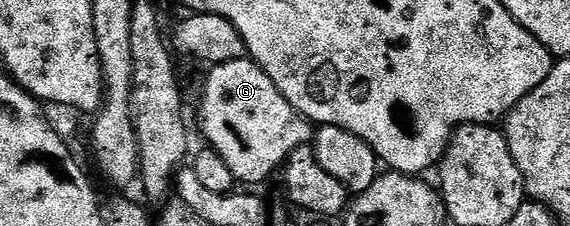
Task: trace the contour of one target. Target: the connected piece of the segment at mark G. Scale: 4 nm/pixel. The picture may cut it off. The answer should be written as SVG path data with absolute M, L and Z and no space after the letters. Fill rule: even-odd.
M252 58L214 64L208 72L209 77L201 88L201 105L197 108L197 116L201 119L201 132L205 135L204 143L218 152L237 182L242 185L261 184L276 168L278 171L284 165L296 148L304 144L312 145L314 125L293 109L291 102L283 98L275 82L271 82L269 75Z

